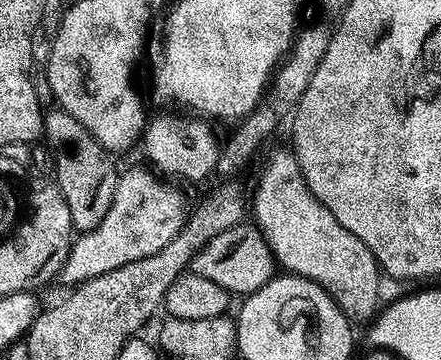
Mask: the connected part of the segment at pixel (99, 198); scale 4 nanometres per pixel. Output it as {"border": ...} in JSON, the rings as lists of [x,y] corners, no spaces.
{"border":[[[60,109],[46,110],[43,115],[43,139],[49,142],[51,163],[57,170],[55,186],[63,193],[67,201],[67,209],[71,209],[71,221],[78,232],[84,233],[95,229],[103,217],[107,217],[107,209],[111,209],[111,201],[115,197],[119,170],[113,164],[114,156],[95,141],[95,137],[75,117],[71,117]]]}

